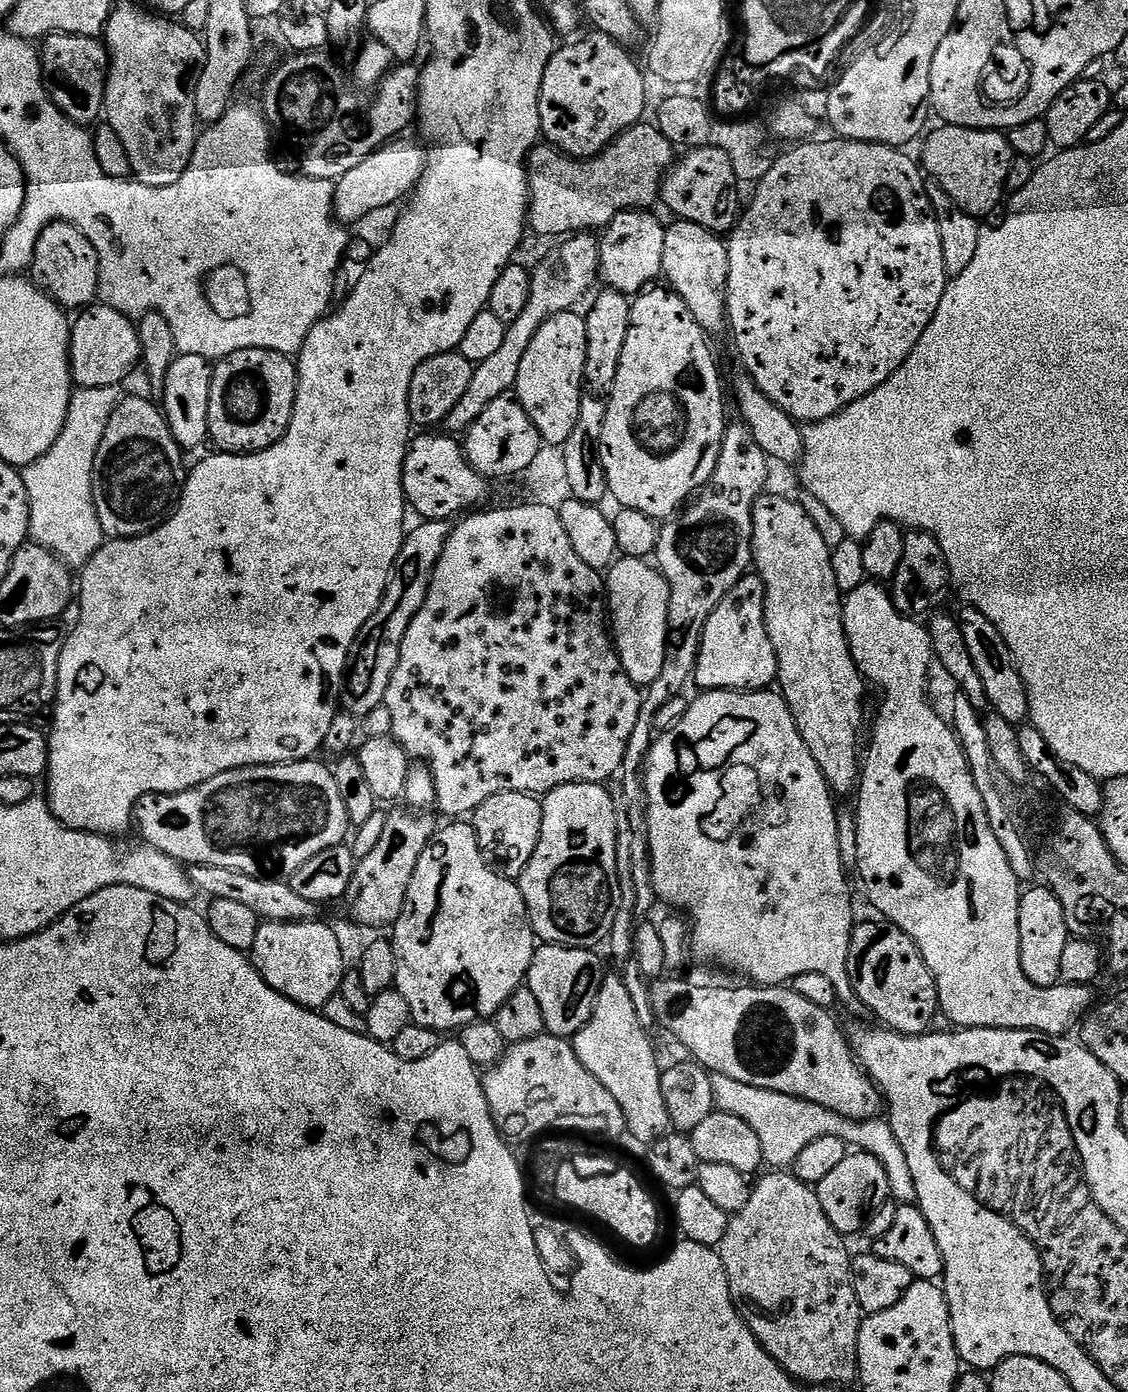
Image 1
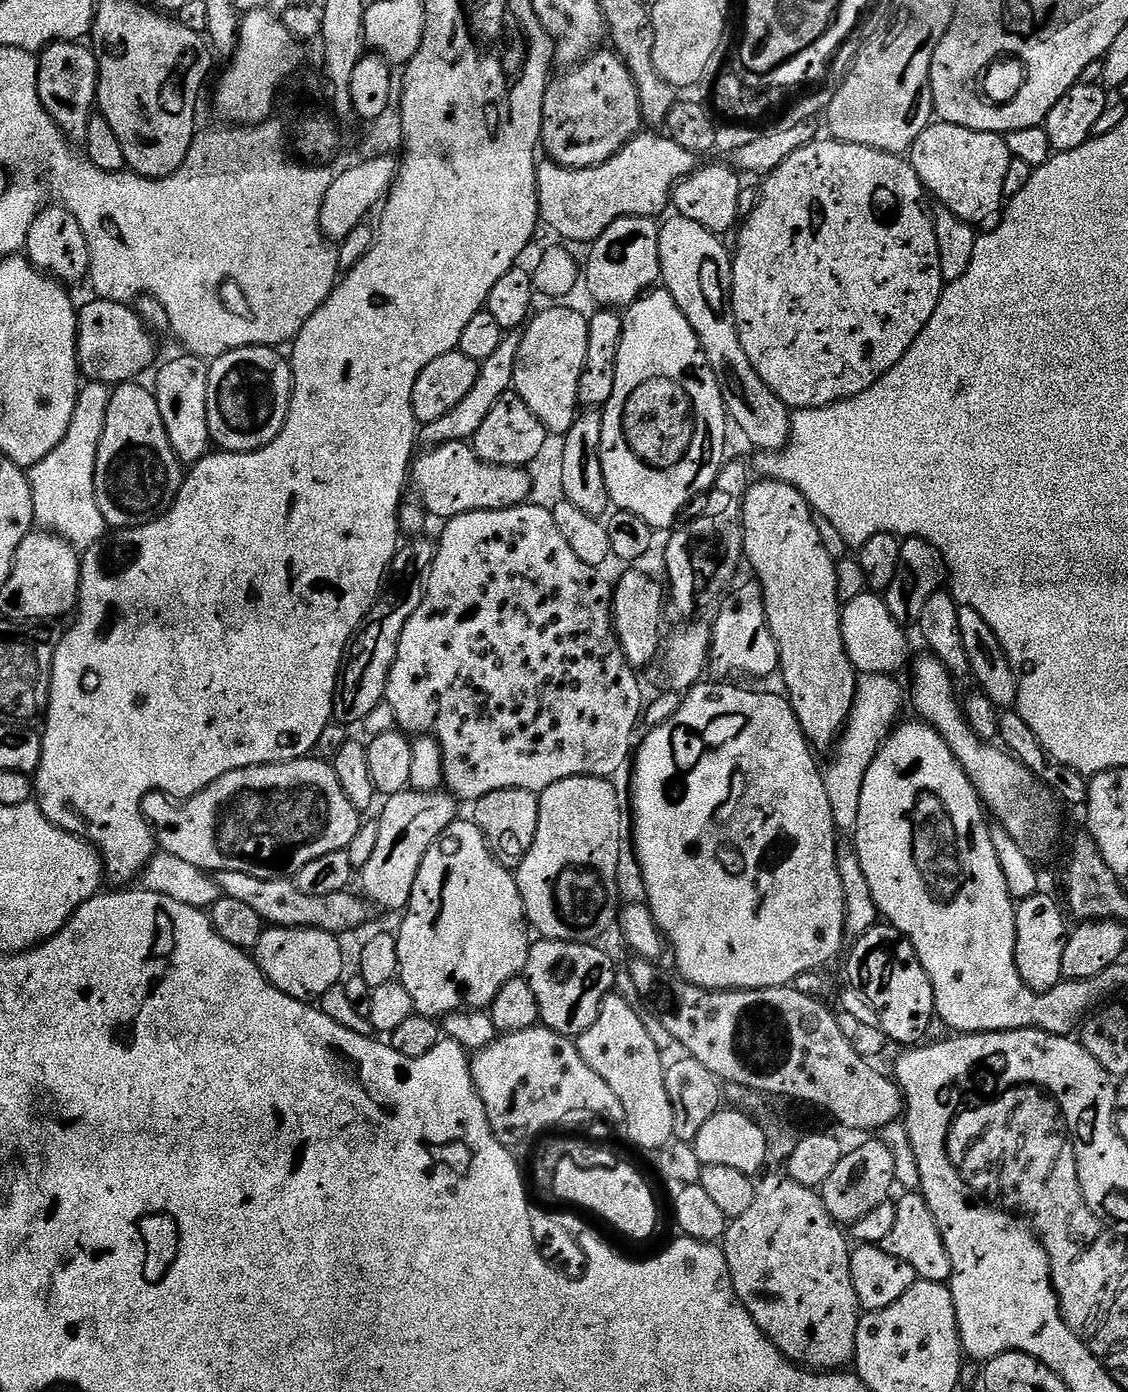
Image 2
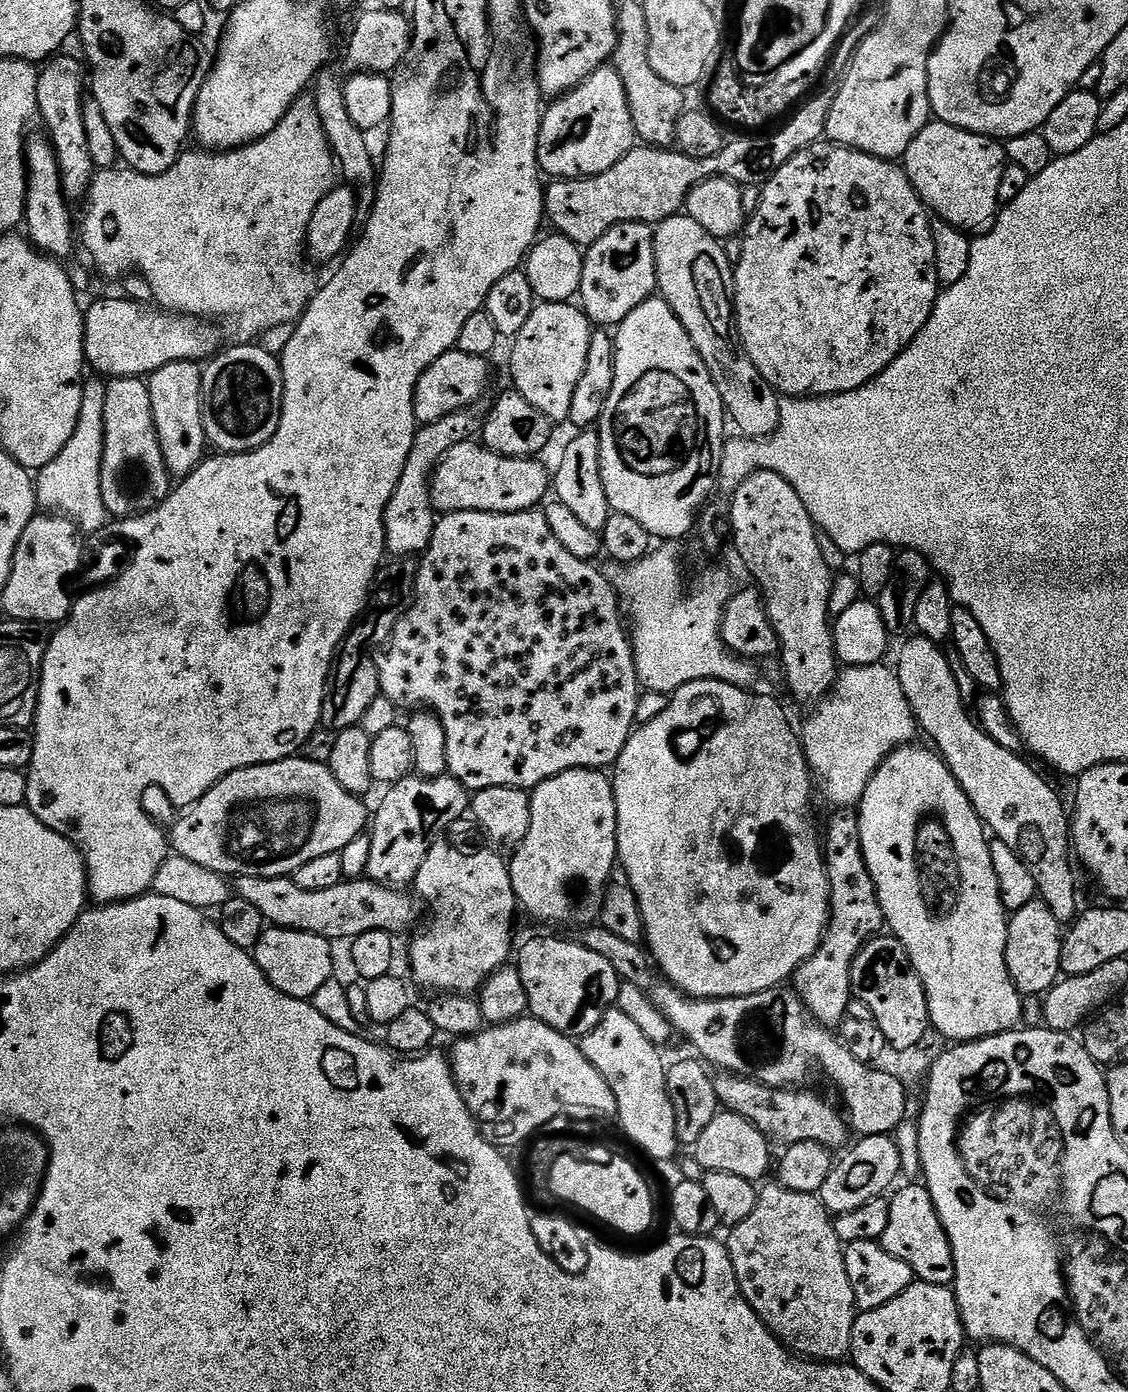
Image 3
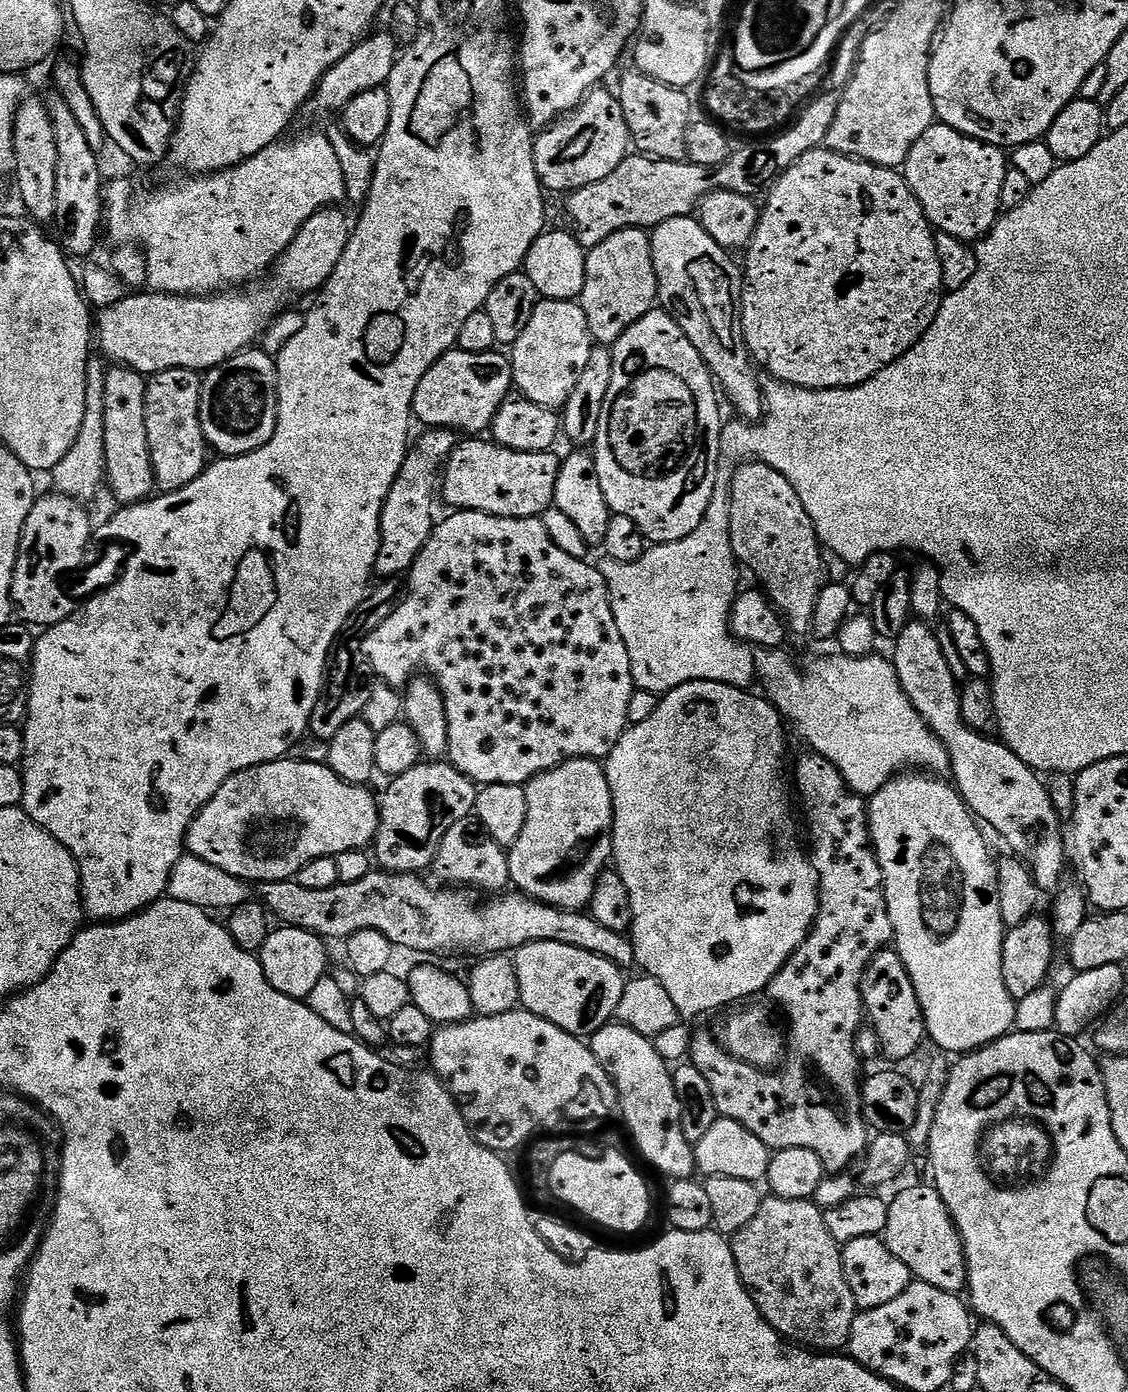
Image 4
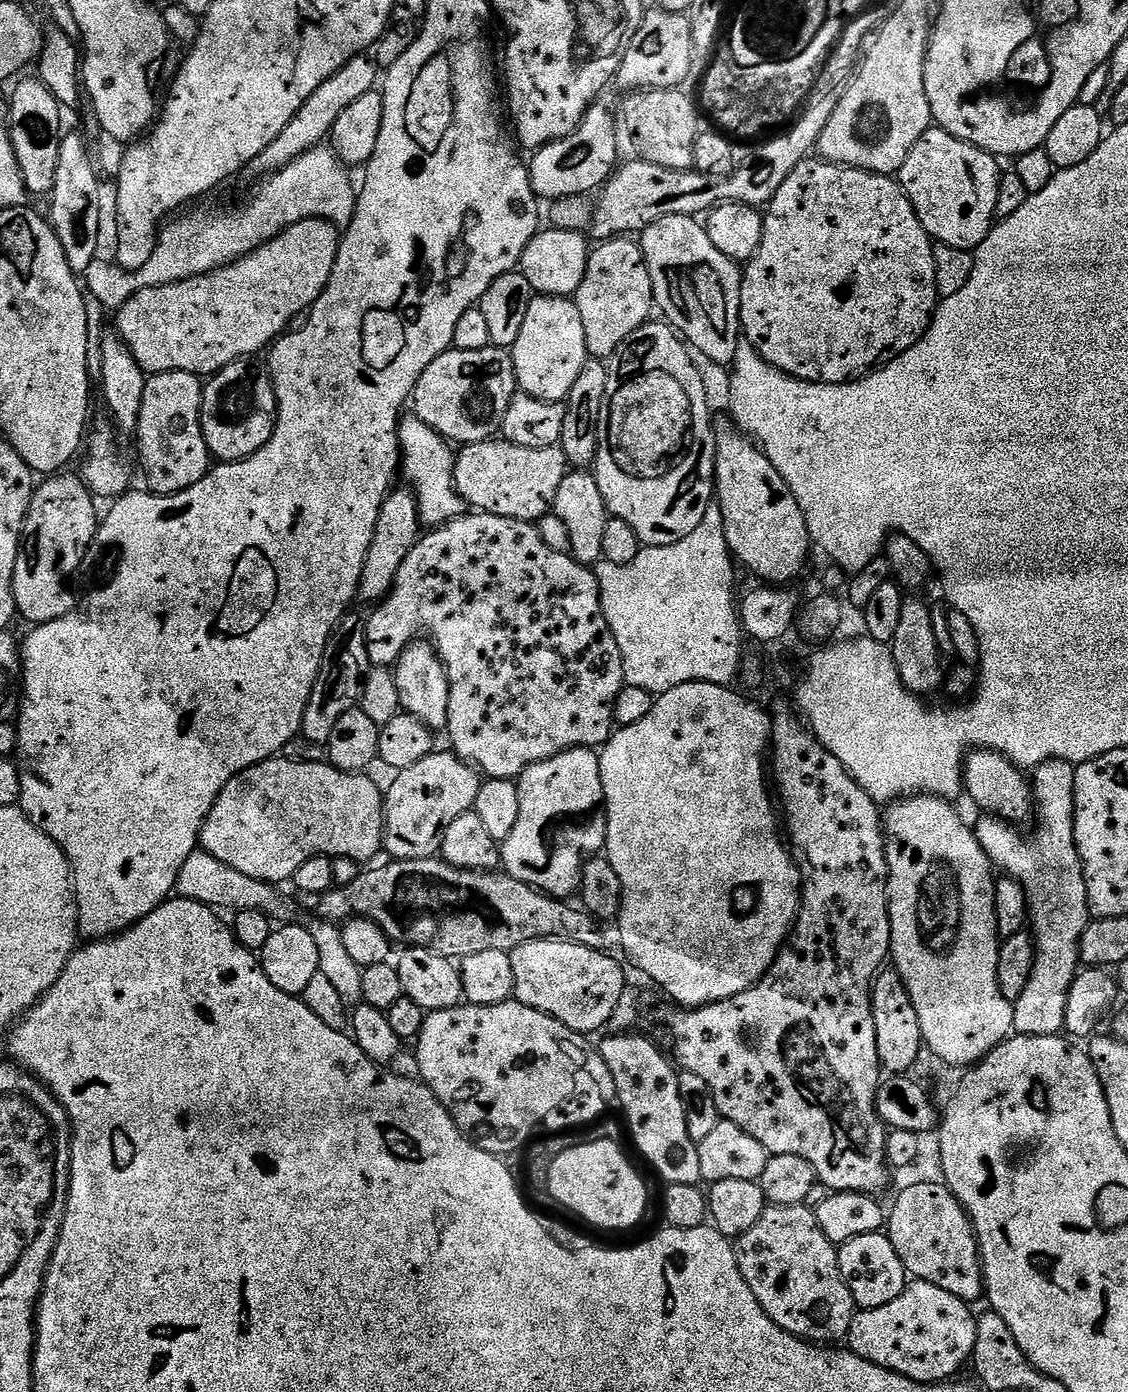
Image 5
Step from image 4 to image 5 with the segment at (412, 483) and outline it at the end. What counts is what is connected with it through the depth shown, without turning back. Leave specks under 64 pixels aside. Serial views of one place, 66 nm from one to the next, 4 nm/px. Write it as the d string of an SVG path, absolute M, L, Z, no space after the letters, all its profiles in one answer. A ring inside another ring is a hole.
M411 487L398 488L389 491L382 510L378 514L378 526L374 526L374 542L370 542L370 554L366 554L366 566L362 566L358 593L361 601L364 599L379 602L387 596L402 570L402 562L406 562L406 554L414 550L417 540L422 535L420 511L415 494Z

